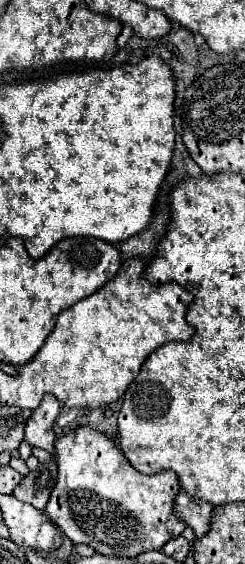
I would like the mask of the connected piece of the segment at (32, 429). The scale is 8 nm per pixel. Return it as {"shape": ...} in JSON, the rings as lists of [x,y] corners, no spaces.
{"shape":[[[51,394],[43,396],[39,408],[33,410],[33,414],[25,426],[25,440],[31,446],[43,448],[53,454],[53,448],[55,448],[53,424],[59,416],[59,410],[61,410],[61,406],[59,406],[59,400],[55,400],[55,396],[51,396]]]}

